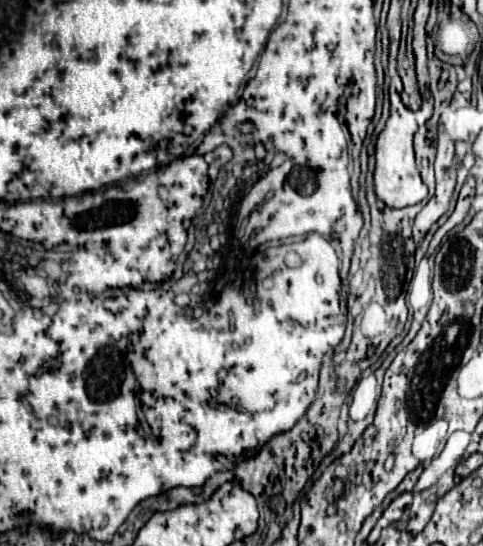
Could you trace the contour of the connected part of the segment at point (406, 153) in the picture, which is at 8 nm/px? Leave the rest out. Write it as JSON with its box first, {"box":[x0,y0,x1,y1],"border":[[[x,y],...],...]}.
{"box":[374,114,428,208],"border":[[[416,114],[412,116],[390,116],[376,142],[376,170],[374,170],[374,192],[390,208],[404,208],[418,204],[426,198],[428,188],[420,178],[414,162],[412,136],[416,132]]]}

